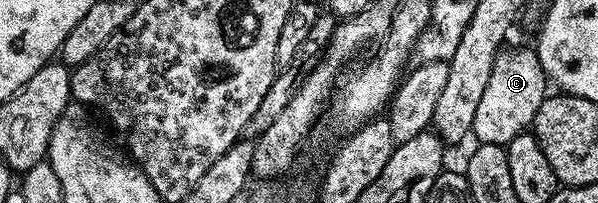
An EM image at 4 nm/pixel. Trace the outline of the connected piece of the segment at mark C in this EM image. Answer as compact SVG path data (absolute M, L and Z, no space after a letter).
M518 49L514 55L499 52L493 61L492 74L476 107L471 134L483 145L505 146L516 135L525 132L533 126L536 112L540 109L543 99L548 96L546 73L540 67L537 50Z

